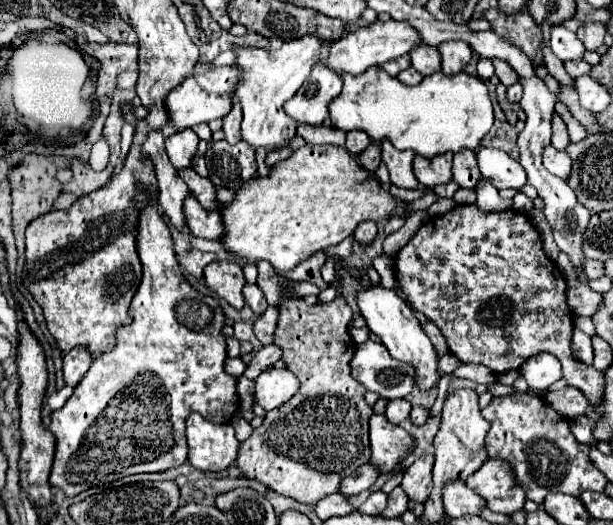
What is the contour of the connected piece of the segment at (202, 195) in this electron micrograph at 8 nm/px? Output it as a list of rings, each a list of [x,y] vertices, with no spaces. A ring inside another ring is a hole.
[[[182,169],[178,171],[178,175],[186,181],[186,185],[190,187],[192,195],[198,199],[198,203],[208,209],[208,211],[218,211],[218,199],[216,199],[216,187],[210,183],[208,177],[200,177],[194,169]]]

